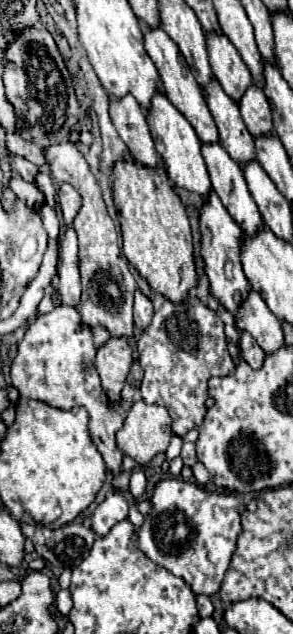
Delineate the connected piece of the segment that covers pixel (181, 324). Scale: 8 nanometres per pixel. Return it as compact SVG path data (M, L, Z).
M189 296L181 304L173 304L171 300L165 300L161 308L153 314L153 322L143 330L143 338L139 338L137 342L137 350L139 350L139 362L145 370L145 376L141 382L141 398L147 404L163 404L169 410L169 416L173 420L171 432L177 436L183 436L191 428L201 426L207 412L205 408L207 378L231 374L231 370L235 368L233 358L227 352L221 318L209 306L205 306L197 296Z

